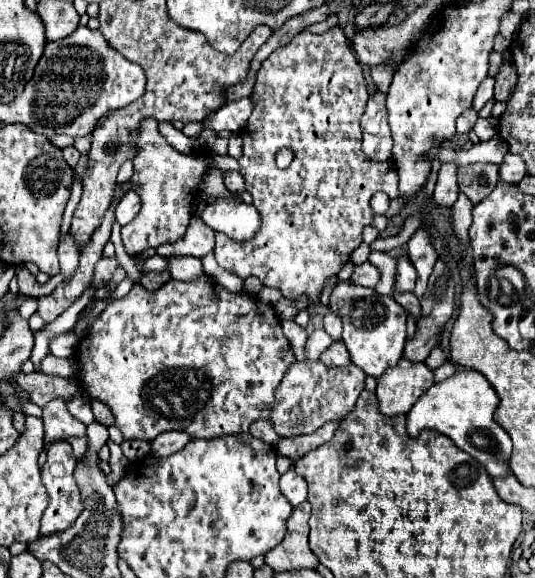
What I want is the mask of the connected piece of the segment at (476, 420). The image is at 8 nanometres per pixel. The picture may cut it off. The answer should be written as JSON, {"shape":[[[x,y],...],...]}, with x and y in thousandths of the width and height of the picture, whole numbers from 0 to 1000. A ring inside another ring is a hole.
{"shape":[[[858,638],[850,649],[843,649],[839,656],[824,659],[824,663],[809,663],[787,687],[783,694],[768,704],[768,711],[761,715],[761,749],[768,756],[783,753],[791,742],[813,742],[836,756],[843,756],[843,763],[850,763],[850,770],[865,780],[873,780],[880,791],[888,791],[921,829],[936,829],[948,825],[948,818],[955,818],[951,808],[951,794],[955,794],[955,756],[951,749],[925,732],[921,715],[933,701],[929,680],[918,670],[918,663],[907,656],[903,645],[895,642],[877,642],[877,638]]]}

